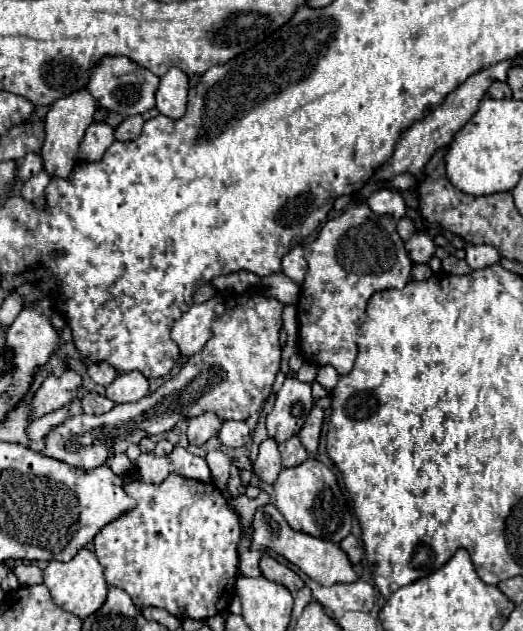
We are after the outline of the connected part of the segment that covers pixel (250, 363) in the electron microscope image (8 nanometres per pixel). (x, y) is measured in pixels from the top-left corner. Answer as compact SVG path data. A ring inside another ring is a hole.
M259 293L229 297L225 313L215 319L213 337L199 353L189 357L177 377L141 401L115 405L113 411L103 415L83 413L71 417L47 435L47 447L43 453L73 467L95 469L105 463L111 449L125 453L125 449L137 445L141 437L169 431L181 417L195 417L213 411L223 419L245 421L267 401L271 385L279 373L281 309L283 303Z

